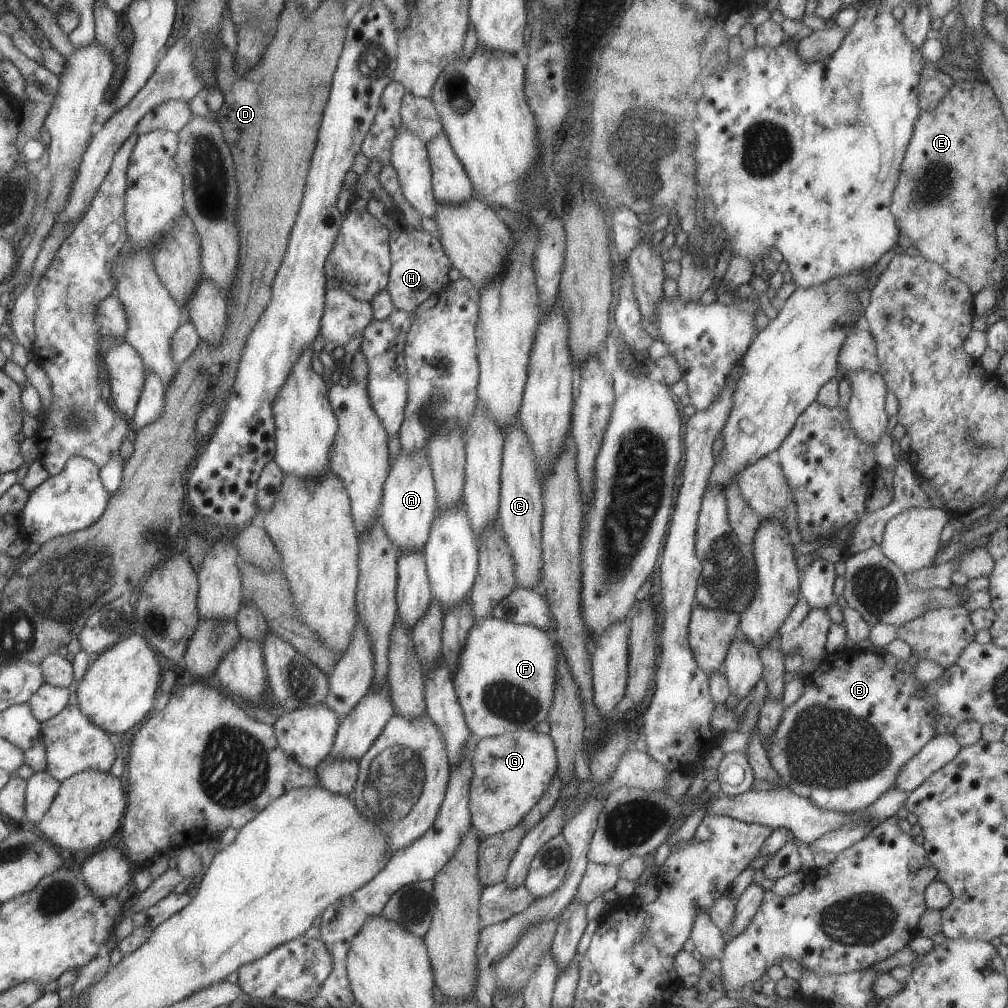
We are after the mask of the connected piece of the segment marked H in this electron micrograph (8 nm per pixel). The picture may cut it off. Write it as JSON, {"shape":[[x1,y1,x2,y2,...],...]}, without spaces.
{"shape":[[372,196,366,202,366,209,389,232,388,249,390,252,389,280,386,290,395,309,413,311,431,296,436,295,448,282,447,272,452,268,449,260,441,250,438,237,433,237,421,228,413,228,405,222,405,216,394,208,386,210,383,203]]}

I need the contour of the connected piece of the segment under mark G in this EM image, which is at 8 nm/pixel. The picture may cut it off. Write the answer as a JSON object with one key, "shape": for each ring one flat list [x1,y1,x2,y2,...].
{"shape":[[513,731,496,737,482,738,477,741,471,753,472,775,468,790,468,807,472,829,483,837,494,835,522,822,541,794,549,786,553,774,558,772,555,745,545,732]]}

